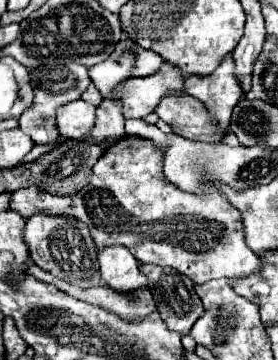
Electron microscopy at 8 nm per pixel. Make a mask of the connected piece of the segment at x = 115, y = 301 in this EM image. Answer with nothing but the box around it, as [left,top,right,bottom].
[25,259,157,321]

